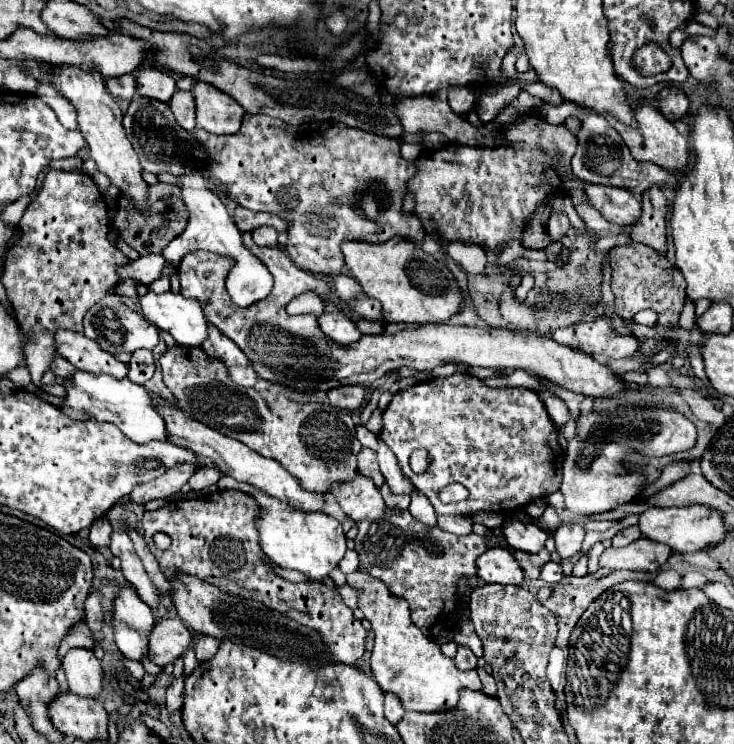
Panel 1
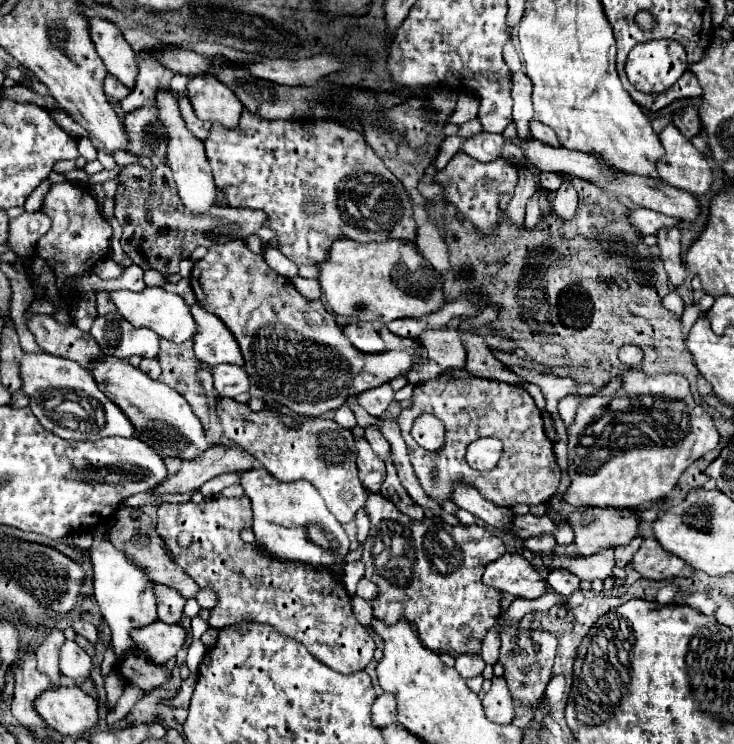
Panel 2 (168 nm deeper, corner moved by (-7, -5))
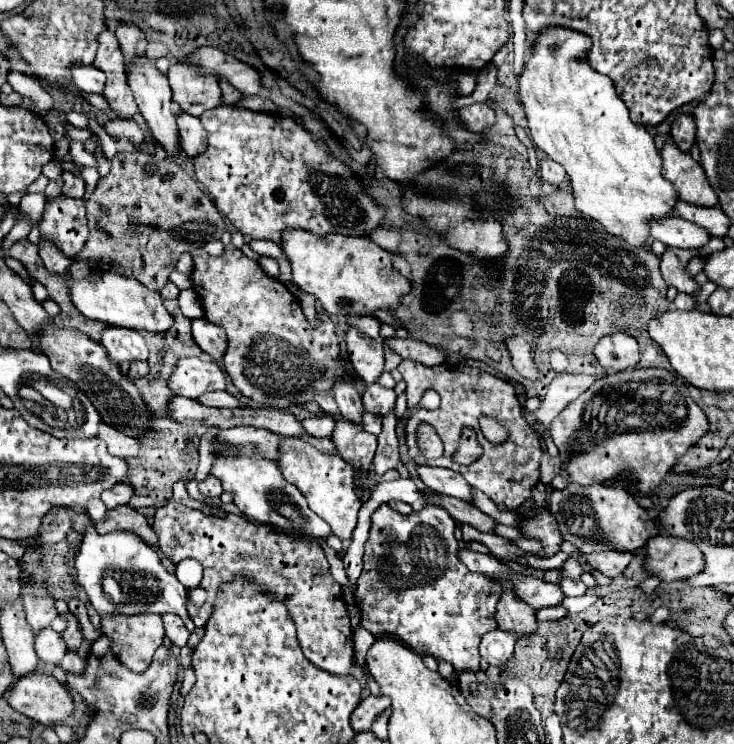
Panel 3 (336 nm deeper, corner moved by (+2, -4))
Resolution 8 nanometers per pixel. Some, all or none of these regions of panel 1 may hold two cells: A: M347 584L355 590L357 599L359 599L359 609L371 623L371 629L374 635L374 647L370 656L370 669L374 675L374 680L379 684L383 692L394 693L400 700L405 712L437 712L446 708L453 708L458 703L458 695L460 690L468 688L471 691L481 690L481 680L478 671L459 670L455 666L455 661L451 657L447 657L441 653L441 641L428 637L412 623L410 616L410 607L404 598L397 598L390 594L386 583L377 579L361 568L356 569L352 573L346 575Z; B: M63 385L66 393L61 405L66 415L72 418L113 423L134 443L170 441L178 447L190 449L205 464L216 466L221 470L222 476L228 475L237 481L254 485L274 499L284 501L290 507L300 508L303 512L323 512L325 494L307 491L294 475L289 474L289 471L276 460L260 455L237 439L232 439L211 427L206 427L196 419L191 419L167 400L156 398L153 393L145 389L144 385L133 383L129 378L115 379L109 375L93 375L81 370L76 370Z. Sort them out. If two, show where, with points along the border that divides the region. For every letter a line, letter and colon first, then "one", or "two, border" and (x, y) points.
A: one
B: two, border (156, 398), (154, 404), (164, 418), (168, 440)

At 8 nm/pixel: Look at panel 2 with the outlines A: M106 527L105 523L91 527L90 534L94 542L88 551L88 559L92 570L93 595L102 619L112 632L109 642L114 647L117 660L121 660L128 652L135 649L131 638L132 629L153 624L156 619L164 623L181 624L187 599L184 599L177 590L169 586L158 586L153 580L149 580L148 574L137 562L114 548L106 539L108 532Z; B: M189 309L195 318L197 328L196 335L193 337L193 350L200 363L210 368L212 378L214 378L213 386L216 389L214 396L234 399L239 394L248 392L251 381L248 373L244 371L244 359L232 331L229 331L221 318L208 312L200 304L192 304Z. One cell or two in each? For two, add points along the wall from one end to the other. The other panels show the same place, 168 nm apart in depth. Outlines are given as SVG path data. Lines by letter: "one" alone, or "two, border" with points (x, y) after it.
A: two, border (157, 585), (154, 588), (157, 618)
B: two, border (242, 367), (224, 362), (217, 363), (210, 368)

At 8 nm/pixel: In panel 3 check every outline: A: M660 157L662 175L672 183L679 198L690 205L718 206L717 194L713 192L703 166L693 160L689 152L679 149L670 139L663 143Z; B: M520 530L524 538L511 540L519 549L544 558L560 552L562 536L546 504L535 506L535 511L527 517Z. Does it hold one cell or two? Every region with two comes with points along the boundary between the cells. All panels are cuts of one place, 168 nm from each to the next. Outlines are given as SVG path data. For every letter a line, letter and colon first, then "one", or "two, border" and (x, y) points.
A: one
B: two, border (524, 537), (536, 538), (541, 543), (543, 546), (536, 554)

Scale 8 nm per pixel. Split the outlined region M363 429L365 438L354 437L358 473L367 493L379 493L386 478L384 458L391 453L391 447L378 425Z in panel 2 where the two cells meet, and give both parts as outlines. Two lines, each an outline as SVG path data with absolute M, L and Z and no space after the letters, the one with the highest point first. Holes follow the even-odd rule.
M378 425L366 426L364 429L364 437L370 443L372 451L376 452L381 459L384 459L391 453L390 443L384 438Z
M354 437L356 447L356 464L361 484L367 493L379 493L380 487L386 478L386 467L384 459L381 459L368 440L363 437Z

